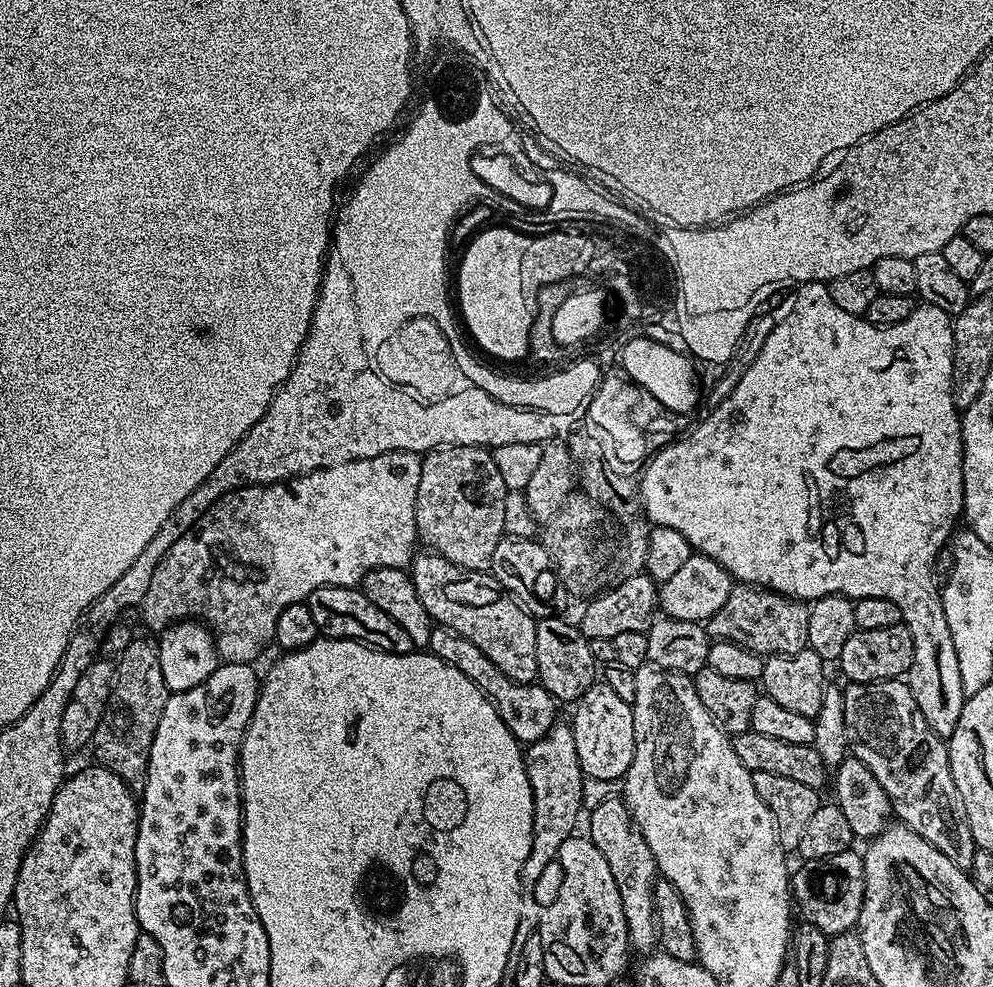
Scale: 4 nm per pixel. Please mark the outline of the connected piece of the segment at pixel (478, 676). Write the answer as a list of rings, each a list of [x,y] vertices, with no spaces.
[[[443,626],[433,627],[427,651],[442,658],[442,662],[454,666],[454,670],[462,670],[462,674],[466,674],[466,678],[470,678],[470,682],[474,682],[478,690],[485,692],[498,710],[502,722],[506,722],[510,734],[514,734],[514,738],[520,741],[521,745],[529,746],[538,742],[558,723],[558,701],[543,685],[539,682],[517,682],[506,678],[502,670],[498,670],[498,666],[494,666],[494,662],[490,662],[490,658],[482,654],[482,650],[478,650],[478,646],[462,638],[462,634]]]

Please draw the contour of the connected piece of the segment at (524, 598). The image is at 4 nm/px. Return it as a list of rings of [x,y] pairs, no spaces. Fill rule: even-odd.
[[[504,536],[494,550],[490,570],[495,581],[505,591],[511,592],[535,619],[564,618],[569,615],[567,612],[571,604],[570,598],[564,592],[555,594],[555,590],[558,590],[558,578],[552,571],[549,553],[539,541]]]

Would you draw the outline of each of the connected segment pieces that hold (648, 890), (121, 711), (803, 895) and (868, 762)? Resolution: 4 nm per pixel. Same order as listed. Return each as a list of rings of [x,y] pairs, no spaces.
[[[619,795],[602,801],[593,810],[586,832],[594,842],[594,846],[602,850],[602,858],[606,858],[606,866],[610,866],[610,874],[614,874],[614,886],[618,886],[618,898],[622,898],[622,912],[626,914],[631,947],[635,951],[637,948],[638,951],[644,952],[643,954],[651,953],[658,944],[656,926],[658,869],[654,854],[650,854],[650,846],[646,846],[646,838],[642,838],[642,834],[636,829],[632,813]]]
[[[132,640],[124,648],[120,660],[115,661],[116,681],[110,698],[104,704],[100,721],[92,735],[91,751],[96,751],[95,763],[108,768],[133,793],[143,793],[148,777],[150,746],[162,718],[162,710],[169,698],[169,690],[162,678],[160,649],[157,641]]]
[[[849,850],[834,854],[834,858],[806,860],[801,868],[791,873],[790,883],[795,907],[807,923],[822,930],[829,938],[853,931],[859,925],[864,905],[864,858],[859,851]]]
[[[903,679],[883,680],[877,684],[849,683],[847,687],[843,689],[846,704],[844,715],[851,755],[857,756],[868,767],[870,774],[878,778],[878,786],[886,790],[895,819],[899,823],[914,830],[914,834],[922,834],[922,838],[926,838],[930,846],[942,850],[942,854],[946,854],[954,866],[971,869],[977,847],[970,834],[966,806],[962,806],[962,794],[958,794],[958,786],[954,786],[948,750],[945,741],[936,736],[934,730],[930,730],[922,710],[918,710],[912,689]]]

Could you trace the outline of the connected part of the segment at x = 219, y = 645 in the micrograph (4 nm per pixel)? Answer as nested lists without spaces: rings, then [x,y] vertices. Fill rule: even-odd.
[[[387,452],[378,454],[374,458],[351,460],[335,464],[329,468],[319,468],[308,472],[304,476],[294,476],[278,484],[251,484],[249,487],[239,488],[227,492],[221,500],[216,500],[202,514],[202,518],[158,562],[150,578],[150,590],[146,590],[146,598],[142,605],[144,620],[152,628],[167,629],[169,626],[184,622],[191,618],[196,622],[203,622],[210,629],[216,650],[221,661],[230,664],[252,664],[255,656],[275,637],[275,624],[284,608],[291,604],[307,601],[308,595],[314,590],[325,586],[330,588],[347,588],[359,585],[360,579],[375,568],[403,568],[407,569],[412,563],[414,553],[418,548],[415,528],[415,498],[418,495],[418,482],[422,473],[421,457],[414,452]]]

